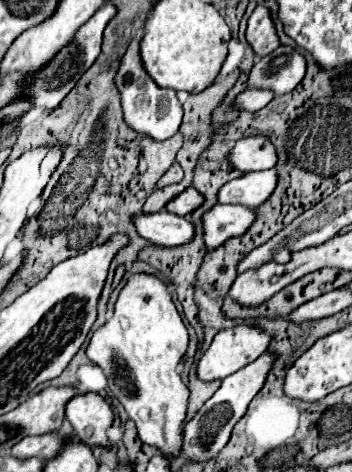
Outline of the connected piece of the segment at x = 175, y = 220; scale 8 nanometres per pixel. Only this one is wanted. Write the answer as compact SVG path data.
M166 209L158 213L140 213L132 217L132 223L140 237L154 245L174 247L184 245L194 237L194 227L186 217L168 213Z

